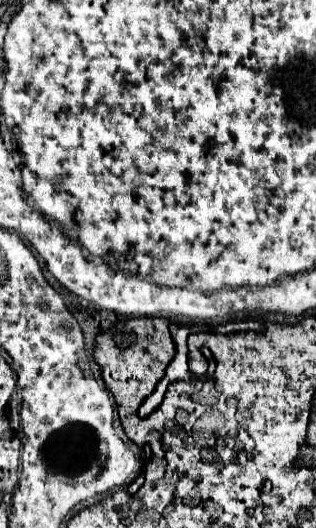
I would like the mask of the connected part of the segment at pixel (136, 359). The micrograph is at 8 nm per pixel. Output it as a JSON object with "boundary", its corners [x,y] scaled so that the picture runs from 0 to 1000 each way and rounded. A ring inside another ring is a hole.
{"boundary":[[[415,602],[377,610],[364,621],[307,636],[301,682],[320,693],[339,735],[351,735],[351,746],[364,750],[383,803],[408,803],[415,830],[427,826],[427,814],[446,803],[434,773],[491,739],[547,678],[554,652],[535,633],[528,602]]]}

